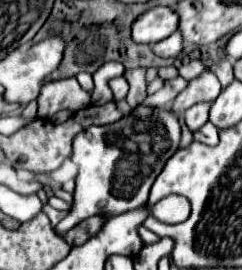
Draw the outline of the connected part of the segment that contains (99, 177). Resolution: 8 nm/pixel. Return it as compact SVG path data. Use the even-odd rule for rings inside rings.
M145 105L133 107L129 115L121 117L121 121L115 121L113 125L89 127L81 131L73 139L71 155L71 159L79 167L73 205L54 230L62 234L93 215L115 217L145 205L155 177L161 173L165 161L179 149L179 137L181 125L173 111L153 109Z

